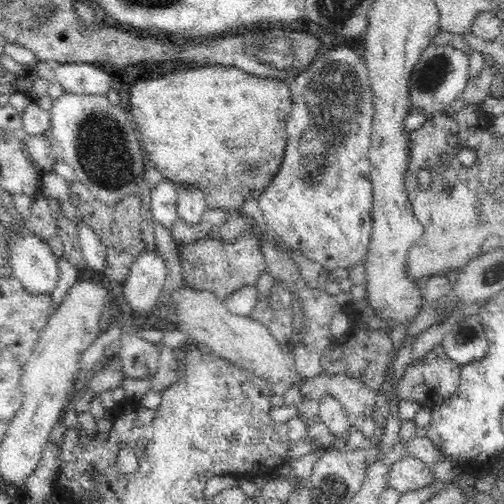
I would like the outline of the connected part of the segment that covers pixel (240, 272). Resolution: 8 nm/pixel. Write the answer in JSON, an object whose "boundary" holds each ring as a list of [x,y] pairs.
{"boundary":[[[246,232],[235,241],[222,242],[220,238],[203,237],[197,241],[177,245],[179,262],[183,268],[183,286],[196,291],[213,293],[218,299],[226,299],[240,287],[256,285],[265,270],[264,250],[257,238]]]}

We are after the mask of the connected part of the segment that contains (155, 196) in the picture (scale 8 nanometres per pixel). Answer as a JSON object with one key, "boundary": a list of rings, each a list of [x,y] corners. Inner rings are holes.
{"boundary":[[[162,180],[151,189],[150,210],[153,220],[166,228],[172,228],[174,221],[178,219],[178,191],[177,184]]]}

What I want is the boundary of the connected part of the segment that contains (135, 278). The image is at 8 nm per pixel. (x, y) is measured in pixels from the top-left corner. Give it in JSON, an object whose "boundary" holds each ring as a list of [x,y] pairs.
{"boundary":[[[145,249],[136,256],[129,275],[123,282],[123,292],[119,293],[121,302],[132,312],[148,316],[160,310],[158,298],[164,286],[166,267],[161,256]]]}

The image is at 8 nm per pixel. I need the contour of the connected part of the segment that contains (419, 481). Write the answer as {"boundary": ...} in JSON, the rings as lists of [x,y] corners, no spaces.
{"boundary":[[[413,457],[398,459],[389,470],[386,486],[397,490],[402,495],[407,492],[424,488],[437,478],[432,472],[433,465],[425,464]]]}

